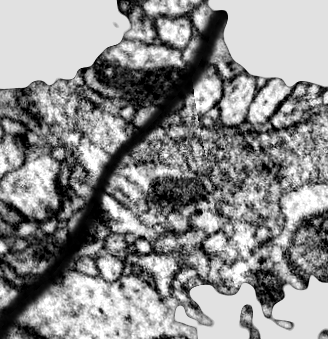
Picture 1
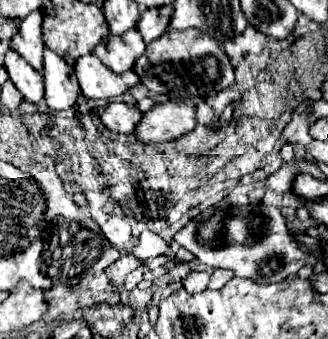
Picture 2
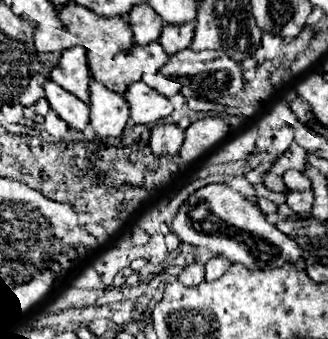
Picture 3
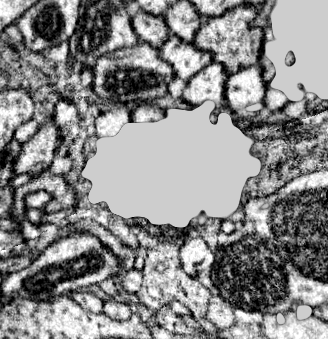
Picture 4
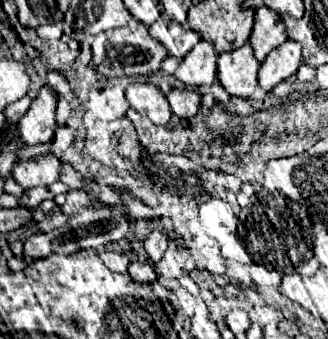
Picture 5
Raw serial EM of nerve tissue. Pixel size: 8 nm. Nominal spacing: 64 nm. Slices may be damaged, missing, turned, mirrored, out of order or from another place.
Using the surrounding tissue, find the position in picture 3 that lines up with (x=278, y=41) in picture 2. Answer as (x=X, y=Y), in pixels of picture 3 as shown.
(x=292, y=38)

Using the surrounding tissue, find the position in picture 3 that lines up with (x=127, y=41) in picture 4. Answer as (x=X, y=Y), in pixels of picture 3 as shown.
(x=203, y=50)

